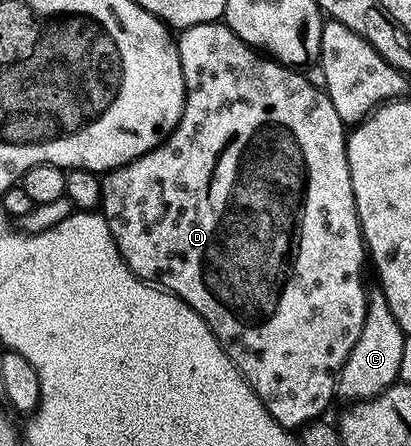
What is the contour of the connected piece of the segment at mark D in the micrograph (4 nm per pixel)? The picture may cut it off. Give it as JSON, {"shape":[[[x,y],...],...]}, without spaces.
{"shape":[[[214,22],[206,24],[191,25],[184,29],[176,37],[177,53],[179,54],[179,62],[183,70],[183,82],[185,83],[185,105],[183,106],[183,114],[179,118],[179,122],[175,126],[175,130],[165,139],[160,146],[152,148],[147,154],[140,156],[138,160],[127,162],[123,166],[113,168],[110,172],[104,173],[100,177],[101,182],[101,201],[100,211],[105,217],[107,226],[111,230],[111,234],[115,238],[115,246],[119,250],[119,254],[125,259],[125,264],[133,271],[139,279],[151,284],[156,284],[165,289],[166,292],[172,292],[174,296],[179,297],[183,302],[187,302],[187,306],[191,306],[191,310],[195,310],[195,314],[199,314],[199,318],[203,318],[203,322],[207,322],[207,326],[215,334],[215,338],[223,346],[223,350],[231,358],[231,362],[235,362],[235,366],[243,374],[243,378],[251,386],[251,390],[255,390],[255,394],[259,398],[259,402],[263,402],[263,406],[271,414],[271,418],[275,418],[275,422],[279,422],[279,426],[290,430],[300,430],[303,425],[308,424],[311,420],[316,420],[322,415],[321,412],[328,406],[332,400],[335,400],[337,390],[337,377],[341,374],[341,364],[347,362],[348,355],[351,354],[352,347],[359,339],[361,329],[363,329],[364,316],[367,314],[369,301],[367,299],[367,291],[365,292],[365,280],[361,277],[361,267],[367,264],[367,249],[361,234],[361,223],[357,217],[357,207],[355,206],[355,194],[351,186],[351,174],[349,173],[349,163],[347,162],[347,150],[345,142],[347,139],[347,125],[339,118],[339,114],[335,114],[335,106],[331,106],[331,98],[320,87],[317,88],[304,75],[304,71],[295,68],[286,68],[284,64],[278,64],[276,60],[252,49],[249,45],[235,35],[229,25],[224,22]]]}

